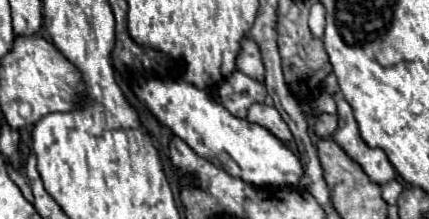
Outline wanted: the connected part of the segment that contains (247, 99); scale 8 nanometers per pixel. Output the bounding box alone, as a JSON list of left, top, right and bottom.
[218,72,266,118]

